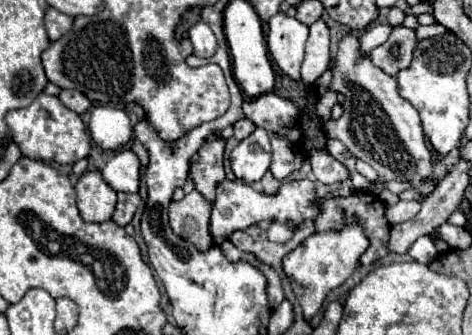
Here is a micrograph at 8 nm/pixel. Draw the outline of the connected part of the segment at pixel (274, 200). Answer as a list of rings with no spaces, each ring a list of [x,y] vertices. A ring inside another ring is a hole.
[[[309,179],[285,181],[275,195],[259,193],[247,183],[221,181],[217,185],[217,199],[215,199],[213,211],[211,211],[211,223],[209,223],[211,235],[213,235],[215,243],[219,245],[233,231],[247,229],[251,225],[257,225],[259,221],[277,221],[277,223],[289,223],[291,221],[295,225],[295,229],[297,229],[299,223],[303,223],[307,219],[317,219],[317,215],[321,213],[321,203],[323,201],[319,201],[315,193],[317,193],[317,187]]]

